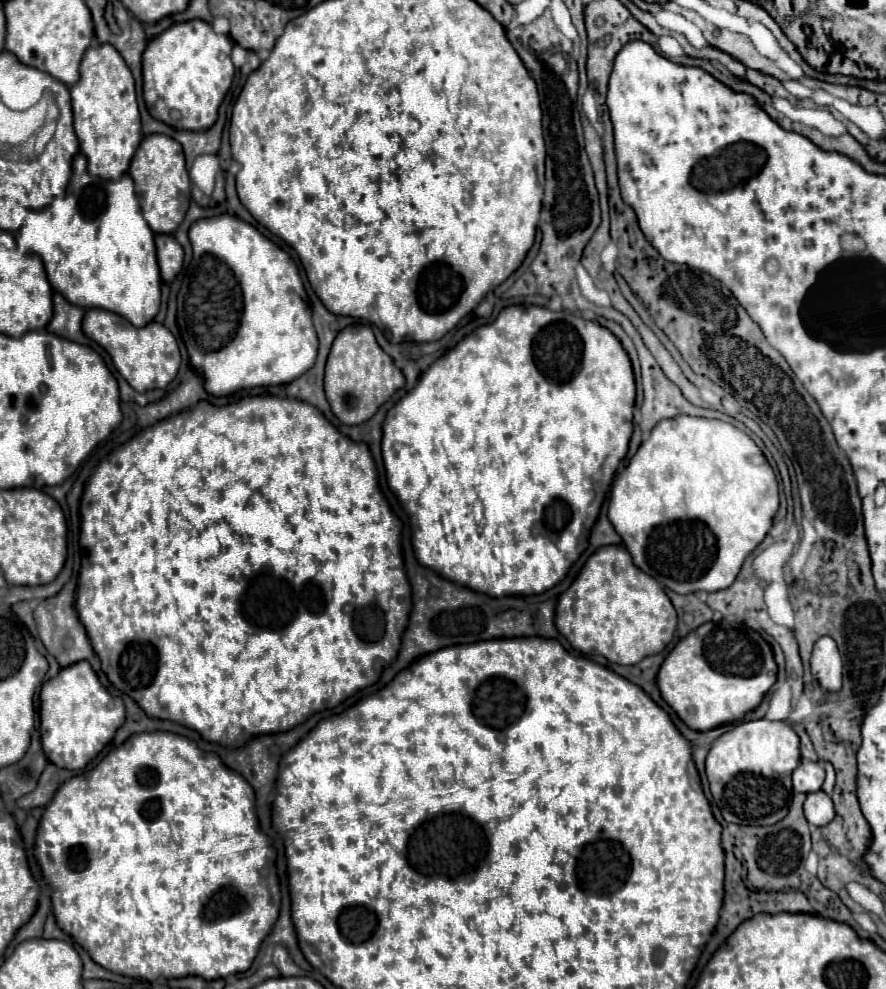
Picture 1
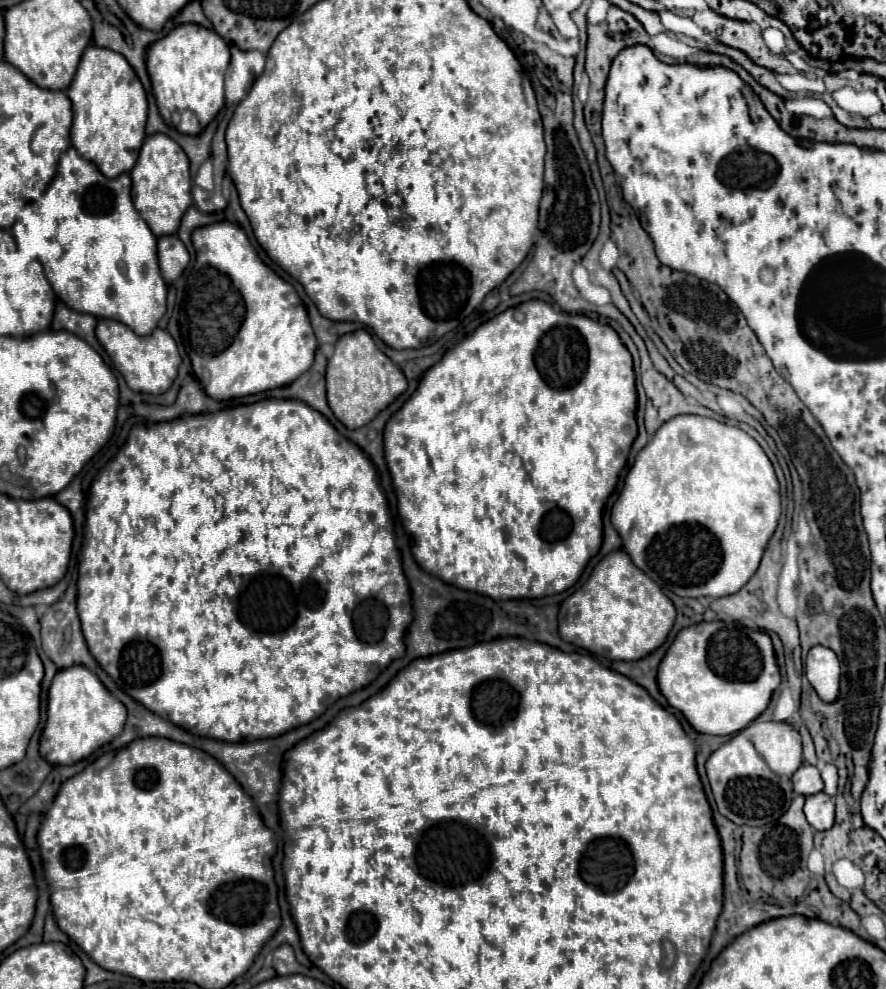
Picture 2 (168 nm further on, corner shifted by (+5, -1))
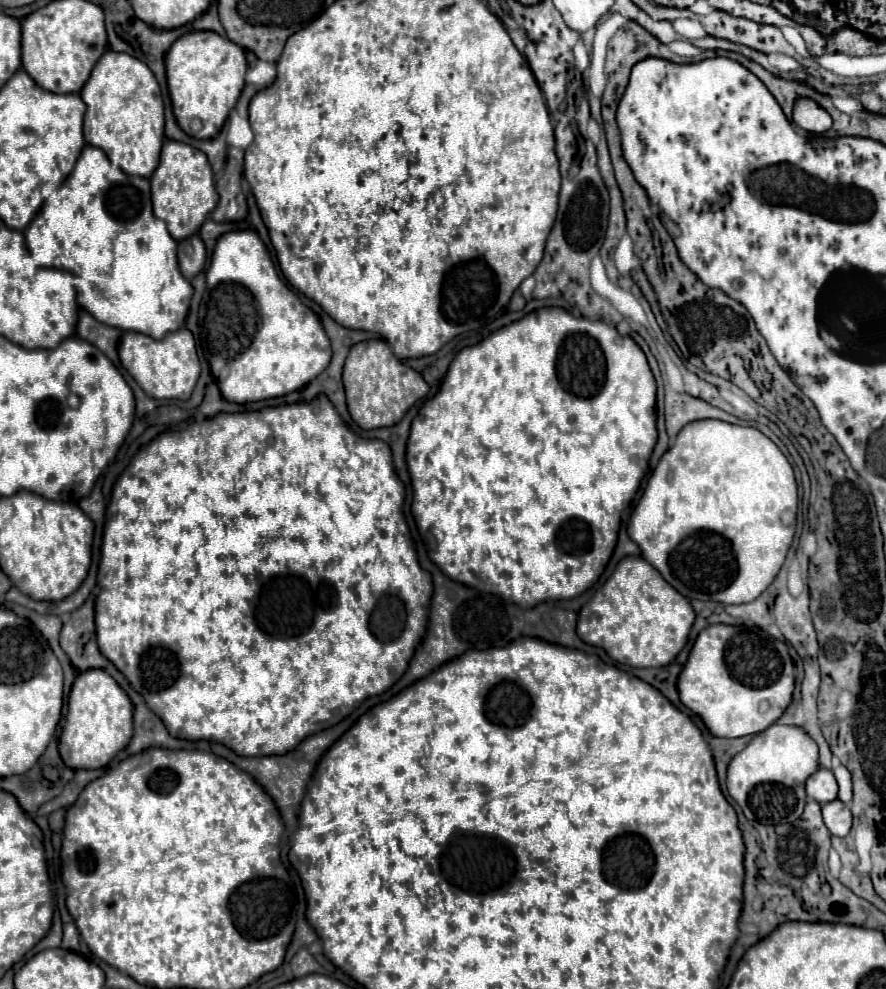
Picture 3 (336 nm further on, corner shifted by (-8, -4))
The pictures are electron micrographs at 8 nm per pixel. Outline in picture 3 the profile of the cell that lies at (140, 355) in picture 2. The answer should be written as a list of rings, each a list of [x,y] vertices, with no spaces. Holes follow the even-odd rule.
[[[187,329],[169,333],[161,341],[151,339],[145,333],[125,331],[119,343],[119,359],[129,375],[139,383],[139,387],[153,399],[189,399],[201,371],[195,341]]]

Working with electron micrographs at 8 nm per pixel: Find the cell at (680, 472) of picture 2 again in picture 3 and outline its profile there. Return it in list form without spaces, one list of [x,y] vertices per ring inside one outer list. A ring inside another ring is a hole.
[[[719,419],[691,421],[679,431],[673,447],[669,447],[663,453],[663,457],[659,459],[655,471],[651,473],[651,477],[647,481],[647,487],[645,487],[637,507],[631,513],[627,533],[639,545],[643,559],[649,561],[663,575],[663,579],[673,589],[677,589],[683,597],[701,599],[701,601],[717,601],[717,603],[725,603],[725,605],[729,605],[729,603],[749,603],[753,599],[757,599],[771,585],[771,581],[775,579],[775,575],[779,573],[779,569],[785,561],[787,549],[789,549],[789,545],[793,541],[793,535],[795,535],[797,501],[799,501],[797,499],[797,483],[795,483],[795,475],[793,475],[793,469],[791,469],[787,457],[759,429],[731,425],[731,423],[725,423],[725,421],[719,421]]]

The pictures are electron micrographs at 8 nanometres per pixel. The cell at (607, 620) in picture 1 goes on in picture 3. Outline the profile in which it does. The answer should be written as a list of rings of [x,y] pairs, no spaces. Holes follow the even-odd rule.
[[[625,557],[601,587],[601,601],[589,601],[579,611],[577,635],[607,651],[611,659],[631,667],[663,667],[685,647],[695,621],[693,607],[643,557]]]

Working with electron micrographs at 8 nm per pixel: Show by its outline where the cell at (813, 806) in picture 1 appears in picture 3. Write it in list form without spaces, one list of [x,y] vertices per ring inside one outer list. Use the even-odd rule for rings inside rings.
[[[839,799],[829,801],[829,803],[821,805],[821,809],[823,809],[825,827],[831,831],[831,835],[845,837],[851,831],[851,811],[843,801],[839,801]]]

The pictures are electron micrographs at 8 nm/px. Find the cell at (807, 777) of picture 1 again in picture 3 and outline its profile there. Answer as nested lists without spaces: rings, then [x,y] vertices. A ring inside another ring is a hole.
[[[819,769],[807,779],[807,795],[821,805],[837,799],[837,781],[829,769]]]

